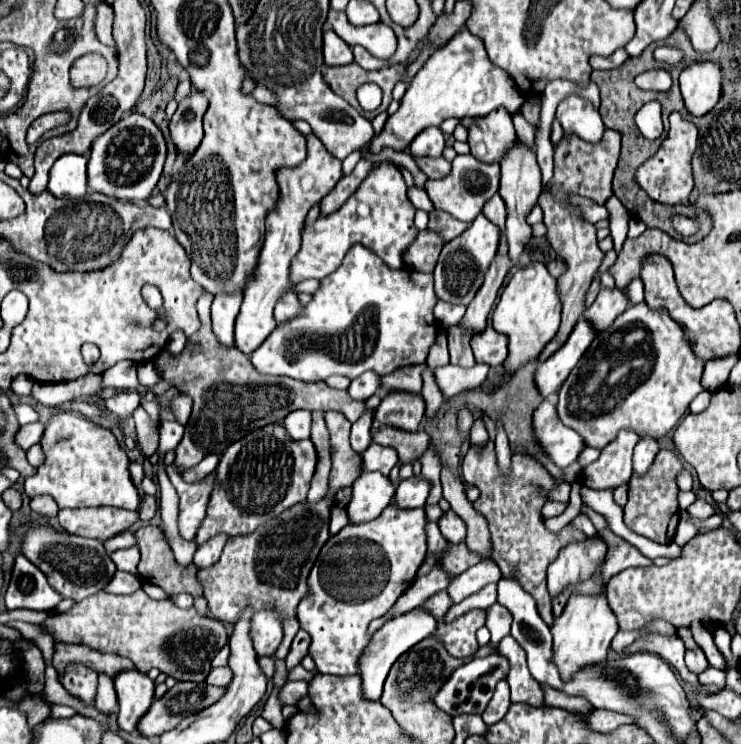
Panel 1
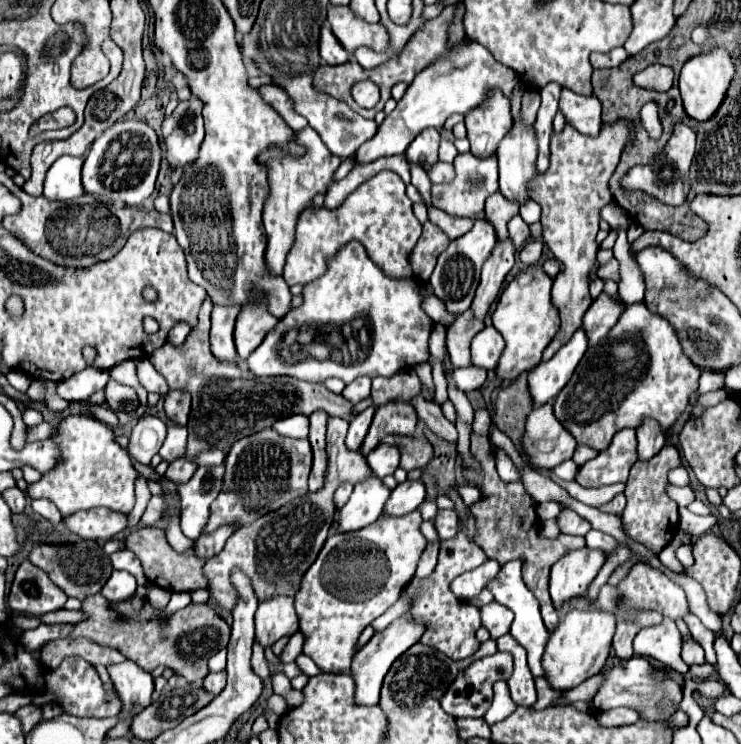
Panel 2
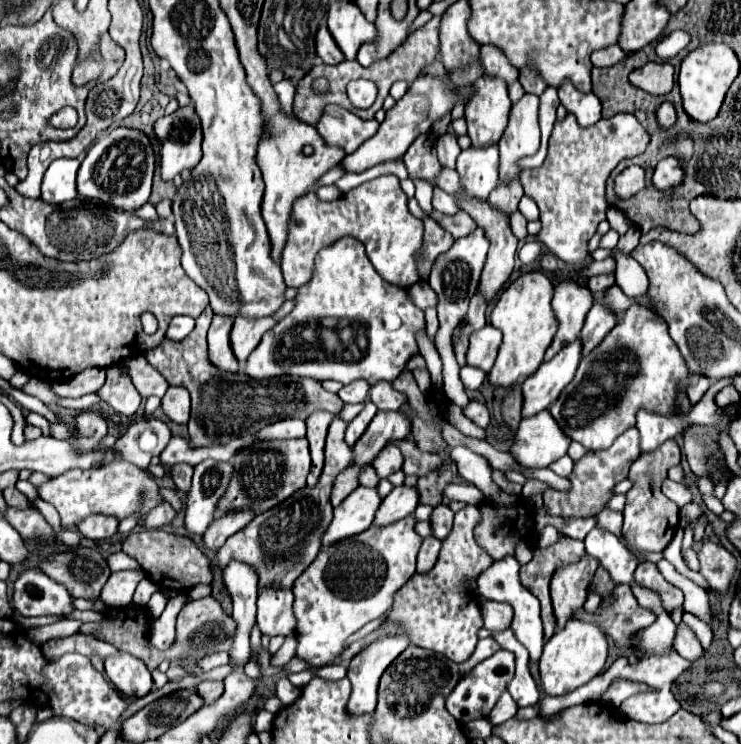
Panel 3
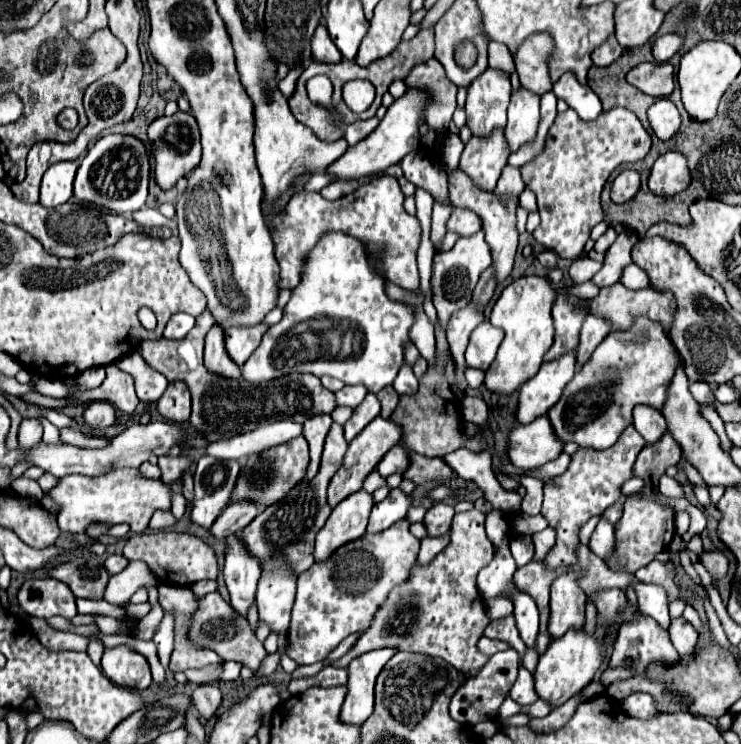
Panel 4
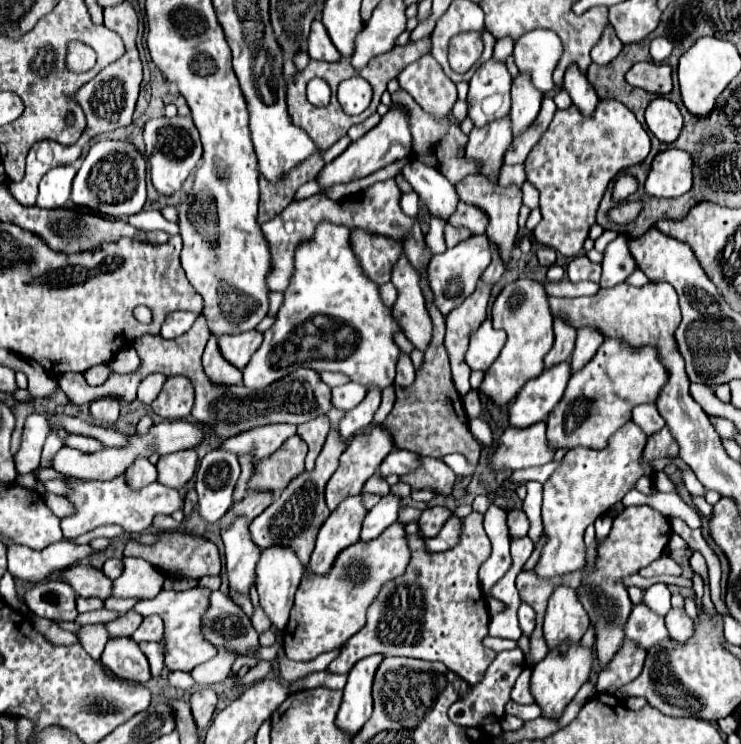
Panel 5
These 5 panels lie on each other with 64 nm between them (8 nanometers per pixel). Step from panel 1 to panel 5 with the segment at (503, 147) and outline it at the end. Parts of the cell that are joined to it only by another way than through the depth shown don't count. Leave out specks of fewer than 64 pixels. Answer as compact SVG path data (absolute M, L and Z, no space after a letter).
M490 58L476 68L468 92L468 116L474 120L474 126L484 126L488 122L500 120L510 112L510 84L512 84L512 76L504 66L504 62Z

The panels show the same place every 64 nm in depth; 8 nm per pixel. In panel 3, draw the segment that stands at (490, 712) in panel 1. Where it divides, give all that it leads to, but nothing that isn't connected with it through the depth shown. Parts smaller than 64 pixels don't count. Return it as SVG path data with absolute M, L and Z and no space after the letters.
M504 692L504 696L500 696L496 708L490 714L490 722L492 724L504 724L506 720L514 718L516 710L518 710L518 704L510 698L510 692Z

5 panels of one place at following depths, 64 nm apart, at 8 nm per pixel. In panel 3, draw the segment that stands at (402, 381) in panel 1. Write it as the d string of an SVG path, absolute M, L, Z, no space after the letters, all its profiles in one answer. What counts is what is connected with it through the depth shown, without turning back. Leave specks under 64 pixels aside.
M380 382L380 384L372 386L370 398L380 410L398 410L406 402L406 396L396 392L392 388L392 384L388 384L388 382Z

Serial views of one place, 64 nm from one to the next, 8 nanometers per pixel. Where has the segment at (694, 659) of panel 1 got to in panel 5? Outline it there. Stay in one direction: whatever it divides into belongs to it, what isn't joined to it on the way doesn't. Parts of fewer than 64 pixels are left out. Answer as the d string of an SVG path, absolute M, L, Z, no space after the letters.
M670 608L666 614L666 628L670 632L670 638L684 642L692 634L692 618L684 612L684 608Z

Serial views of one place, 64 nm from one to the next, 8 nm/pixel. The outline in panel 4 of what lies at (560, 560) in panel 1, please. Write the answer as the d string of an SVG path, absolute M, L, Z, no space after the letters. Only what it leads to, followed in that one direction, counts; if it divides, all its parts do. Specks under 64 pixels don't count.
M566 572L558 576L552 584L550 620L548 620L548 632L552 640L564 636L570 628L578 630L584 626L586 594L578 588L576 584L578 578L580 572Z

